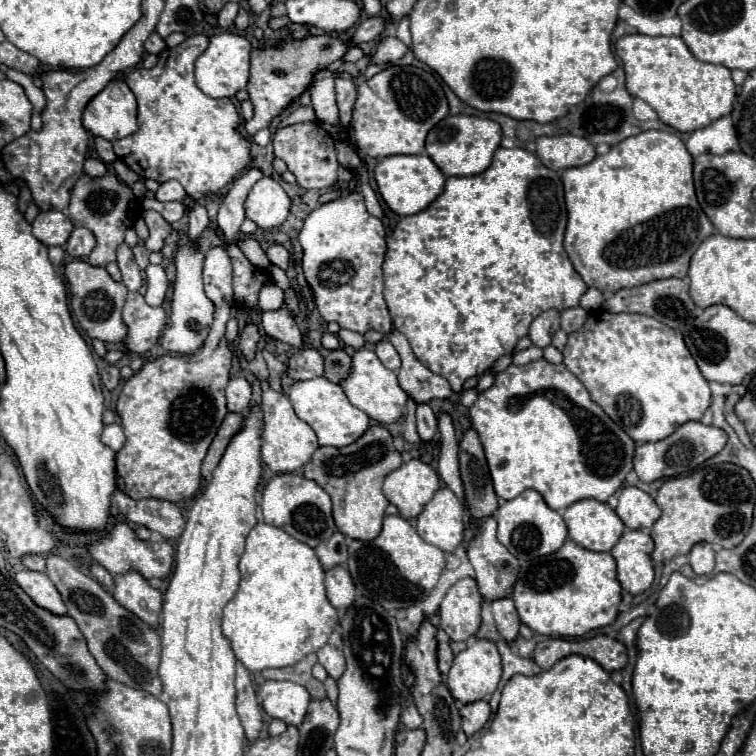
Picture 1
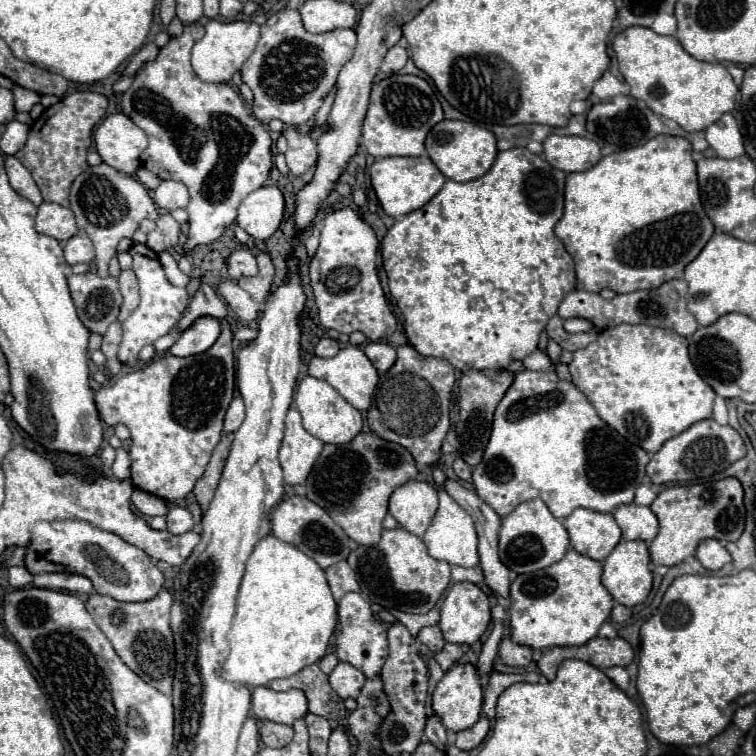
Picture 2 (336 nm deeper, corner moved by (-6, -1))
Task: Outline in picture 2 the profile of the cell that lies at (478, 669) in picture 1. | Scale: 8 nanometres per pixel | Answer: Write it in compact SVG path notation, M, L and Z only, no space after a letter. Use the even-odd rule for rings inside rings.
M470 663L454 665L450 671L446 671L446 675L440 679L440 683L434 689L432 709L442 719L442 725L456 733L462 729L470 729L478 721L482 711L482 699L484 699L484 693L482 693L482 683L476 667Z

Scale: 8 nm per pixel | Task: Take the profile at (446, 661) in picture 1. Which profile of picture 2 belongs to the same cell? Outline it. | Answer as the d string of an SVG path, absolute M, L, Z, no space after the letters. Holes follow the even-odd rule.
M434 625L434 627L422 627L420 633L416 635L416 639L418 639L420 643L428 645L428 649L430 649L432 653L442 651L442 647L444 647L444 637L442 637L438 625Z

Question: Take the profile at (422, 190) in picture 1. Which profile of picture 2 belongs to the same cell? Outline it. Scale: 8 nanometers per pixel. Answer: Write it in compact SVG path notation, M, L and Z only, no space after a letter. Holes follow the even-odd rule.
M428 155L378 159L370 167L370 179L372 179L372 187L376 191L376 197L384 209L384 213L390 217L402 217L410 211L424 207L442 189L444 181L446 181Z

